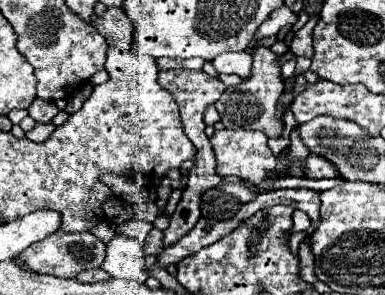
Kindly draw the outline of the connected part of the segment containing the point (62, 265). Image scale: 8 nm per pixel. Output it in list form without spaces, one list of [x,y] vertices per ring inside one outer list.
[[[56,231],[54,235],[48,235],[46,239],[32,243],[28,249],[24,249],[18,255],[18,259],[36,273],[50,273],[50,275],[56,275],[62,279],[70,279],[70,277],[76,277],[84,269],[100,267],[104,261],[104,255],[106,255],[106,245],[88,231],[84,231],[84,233]]]

